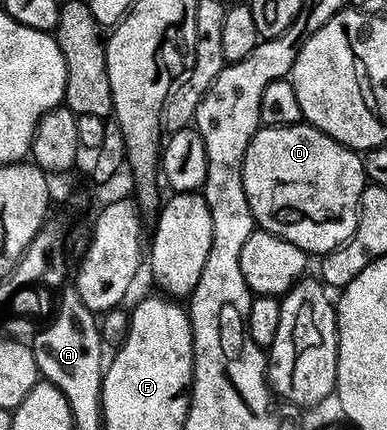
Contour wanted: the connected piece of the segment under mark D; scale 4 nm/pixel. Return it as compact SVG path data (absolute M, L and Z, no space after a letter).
M307 123L277 129L257 129L244 156L246 199L257 226L294 243L294 247L309 255L326 254L347 243L350 235L354 235L354 227L358 227L360 196L365 184L366 174L361 154L330 139L330 135Z

